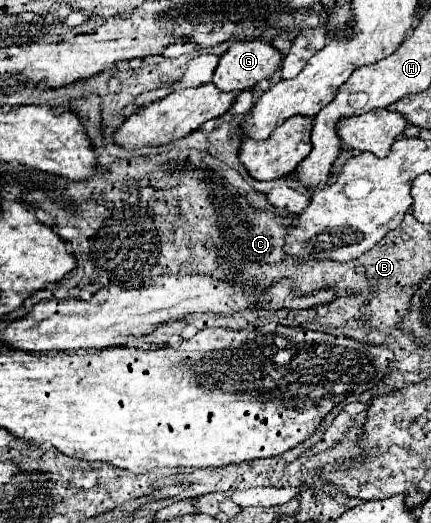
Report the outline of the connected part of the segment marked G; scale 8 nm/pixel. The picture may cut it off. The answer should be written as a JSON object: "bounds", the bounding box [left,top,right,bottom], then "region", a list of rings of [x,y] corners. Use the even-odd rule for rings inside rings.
{"bounds":[212,40,282,92],"region":[[[238,40],[228,48],[226,54],[220,56],[212,82],[224,92],[250,90],[250,88],[254,88],[256,82],[268,80],[280,66],[280,62],[282,62],[282,52],[278,48],[274,48],[272,44],[266,44],[262,40]]]}

